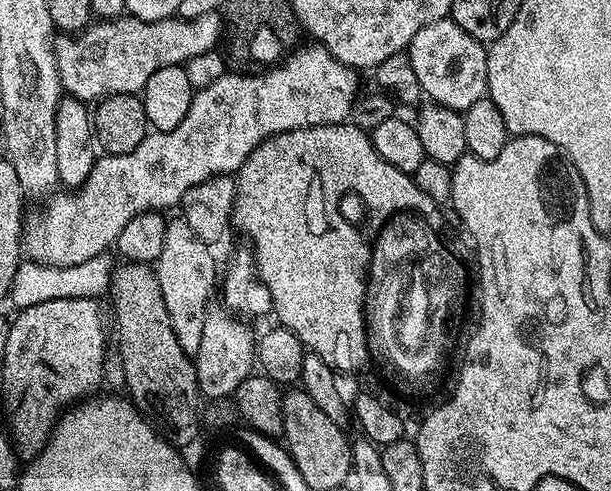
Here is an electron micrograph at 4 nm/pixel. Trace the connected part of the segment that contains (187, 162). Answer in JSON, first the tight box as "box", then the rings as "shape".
{"box":[21,44,361,266],"shape":[[[318,44],[310,45],[311,46],[300,45],[298,48],[292,49],[290,53],[284,57],[282,62],[262,72],[234,72],[235,74],[224,72],[213,84],[201,88],[200,90],[195,90],[194,93],[192,93],[189,112],[185,114],[185,120],[181,120],[181,124],[177,124],[177,128],[164,130],[162,132],[148,133],[147,138],[141,140],[141,144],[137,144],[137,148],[133,148],[133,152],[125,152],[124,154],[104,153],[102,156],[96,157],[93,172],[89,172],[85,184],[78,187],[77,192],[63,192],[67,194],[59,194],[60,192],[52,193],[45,202],[47,210],[41,211],[32,222],[30,219],[30,221],[26,223],[21,243],[26,257],[32,262],[38,262],[45,266],[81,265],[85,261],[93,259],[98,254],[104,253],[108,248],[114,247],[115,241],[119,239],[121,232],[125,228],[125,224],[129,224],[129,220],[133,220],[138,214],[143,214],[147,210],[167,212],[170,206],[178,207],[180,203],[182,203],[185,192],[189,192],[189,188],[193,188],[205,180],[216,178],[222,174],[234,175],[245,164],[247,157],[249,157],[265,139],[271,138],[274,134],[289,132],[297,128],[309,128],[310,126],[332,126],[338,122],[348,121],[351,117],[351,110],[355,107],[356,101],[361,94],[361,89],[359,90],[360,75],[352,70],[350,66],[341,64],[337,59],[331,57],[331,53],[329,53],[324,46]]]}

